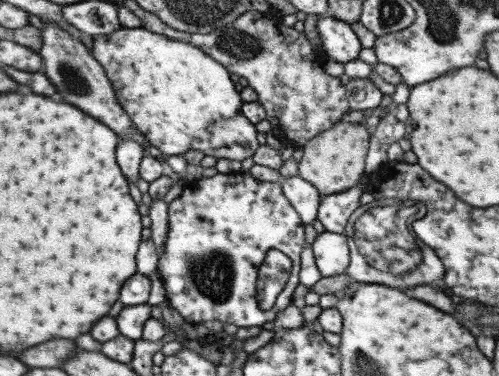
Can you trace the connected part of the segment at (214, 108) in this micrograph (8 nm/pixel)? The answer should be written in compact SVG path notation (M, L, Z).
M121 27L119 30L110 33L110 35L97 35L97 37L93 38L93 51L91 53L92 57L103 67L105 74L107 74L113 92L115 92L115 98L119 101L119 105L129 114L134 126L161 153L165 155L183 155L185 152L195 150L202 151L205 155L211 155L211 157L216 157L217 159L234 159L235 161L242 162L247 157L251 157L260 146L257 141L258 132L255 130L255 124L251 123L243 115L242 106L244 102L240 97L240 88L229 78L230 72L221 63L212 59L205 51L195 47L195 45L185 43L182 40L173 40L165 35L149 32L141 27L136 29Z

